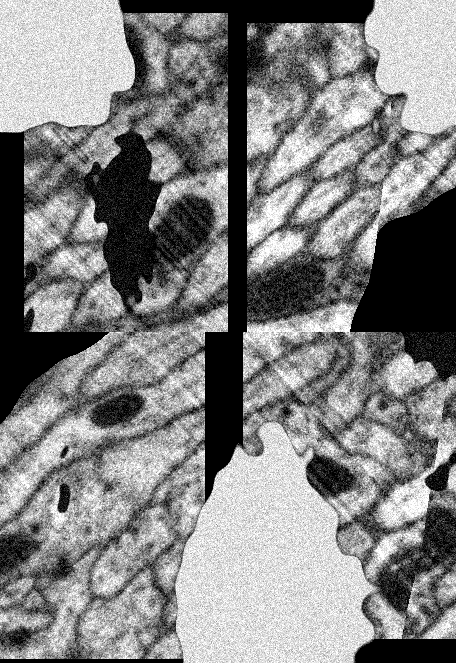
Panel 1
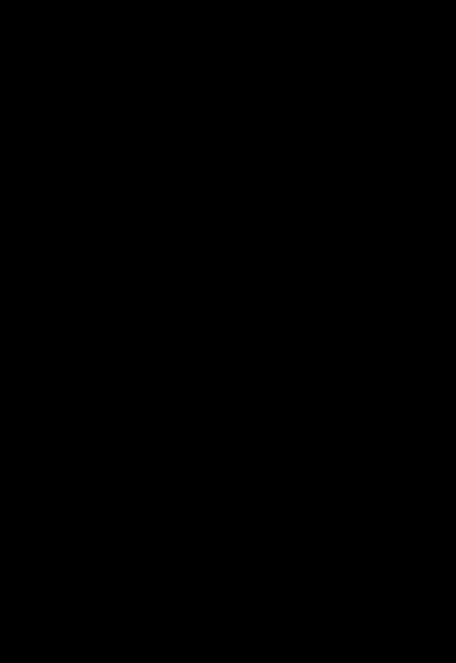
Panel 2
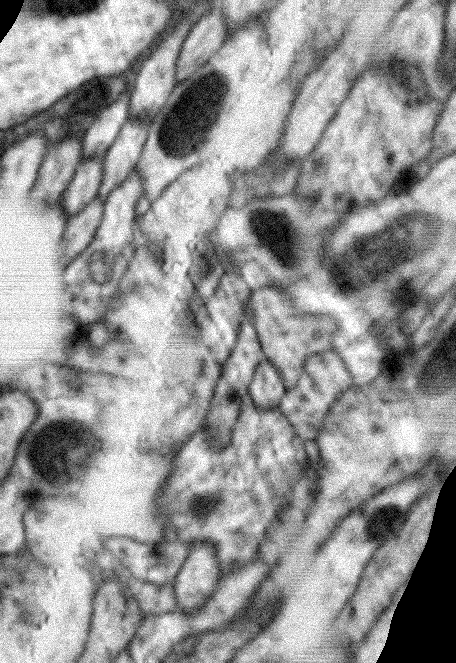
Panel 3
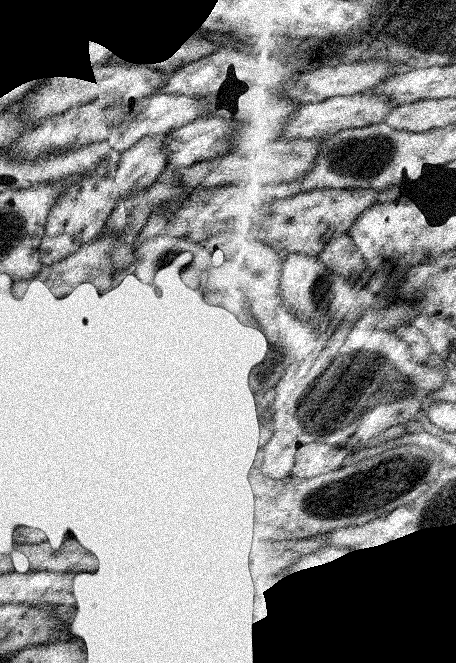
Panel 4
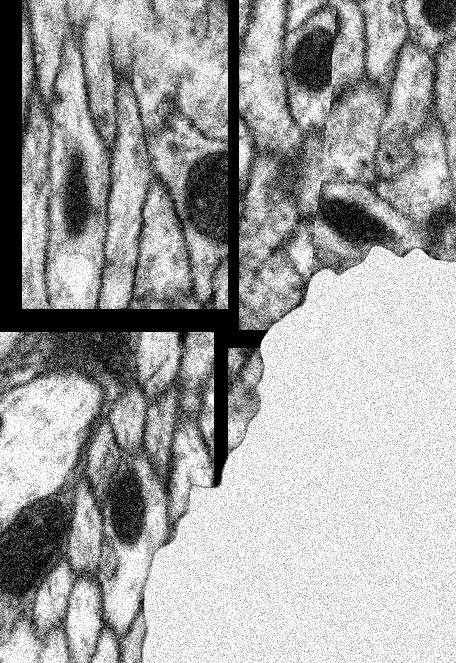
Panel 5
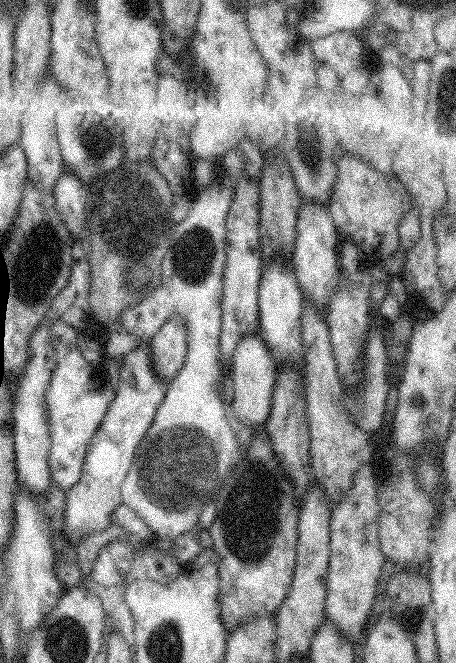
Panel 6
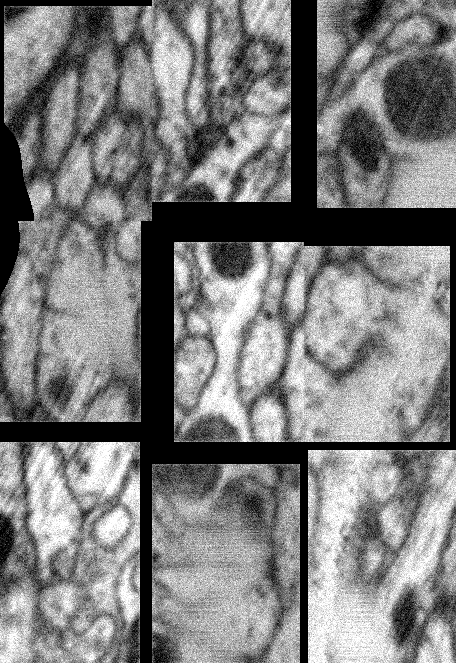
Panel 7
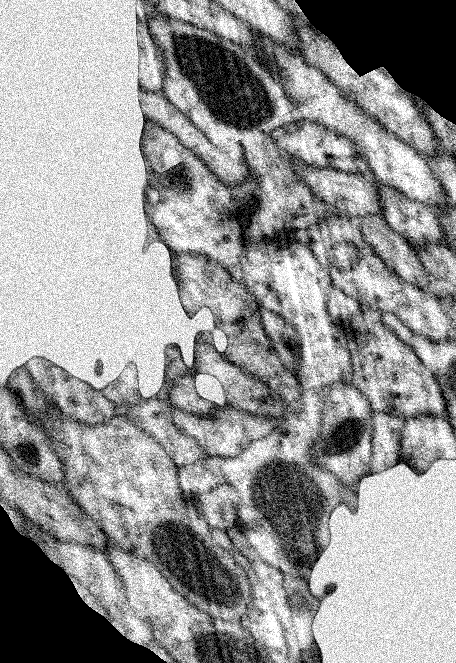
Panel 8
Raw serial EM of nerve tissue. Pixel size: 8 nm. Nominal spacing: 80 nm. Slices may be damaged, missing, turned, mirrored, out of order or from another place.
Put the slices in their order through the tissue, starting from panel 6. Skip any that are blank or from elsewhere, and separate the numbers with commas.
6, 7, 4, 8, 3, 1, 5

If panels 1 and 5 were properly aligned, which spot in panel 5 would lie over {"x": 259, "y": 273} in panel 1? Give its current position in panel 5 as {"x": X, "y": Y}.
{"x": 55, "y": 543}

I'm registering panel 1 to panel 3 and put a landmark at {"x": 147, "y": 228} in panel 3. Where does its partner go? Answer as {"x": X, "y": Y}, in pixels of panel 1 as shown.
{"x": 253, "y": 137}

